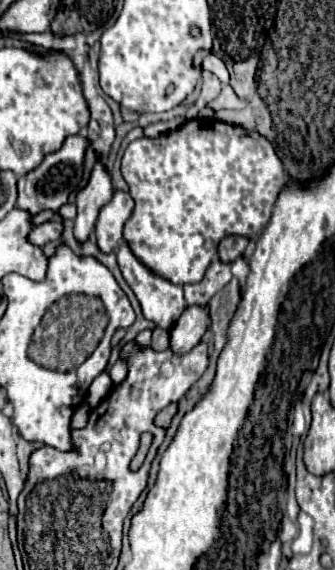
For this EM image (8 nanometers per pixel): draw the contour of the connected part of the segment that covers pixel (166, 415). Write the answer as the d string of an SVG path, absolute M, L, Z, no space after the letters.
M170 404L170 406L166 406L166 408L156 416L156 424L166 428L166 426L172 422L172 418L174 418L176 412L178 412L178 404Z

